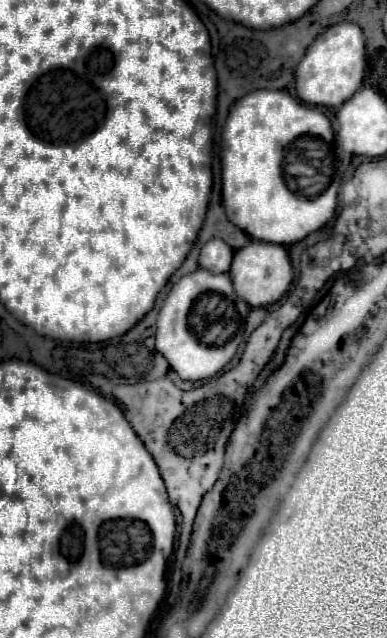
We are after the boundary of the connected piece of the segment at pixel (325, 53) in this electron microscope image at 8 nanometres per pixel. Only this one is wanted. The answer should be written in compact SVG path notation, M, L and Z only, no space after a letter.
M337 23L321 33L307 49L305 57L295 69L295 89L299 99L309 105L339 107L347 101L363 81L365 71L365 37L359 25L355 23Z

